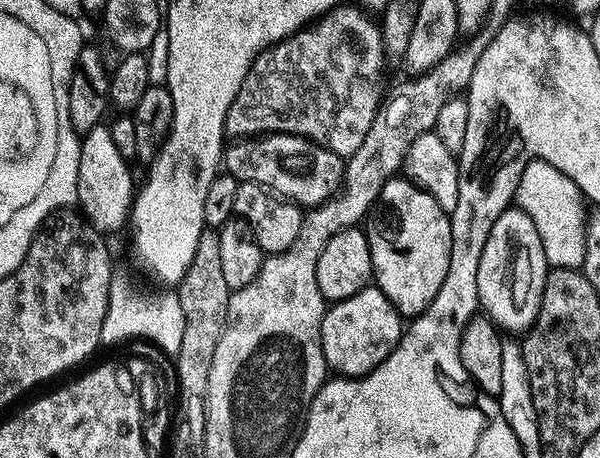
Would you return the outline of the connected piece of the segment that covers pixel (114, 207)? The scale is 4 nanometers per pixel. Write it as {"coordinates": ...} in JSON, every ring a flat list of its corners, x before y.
{"coordinates":[[98,124,81,138,78,202,83,216,94,230,109,235,129,222,136,188,131,183,130,165,122,159,112,141,109,126]]}

